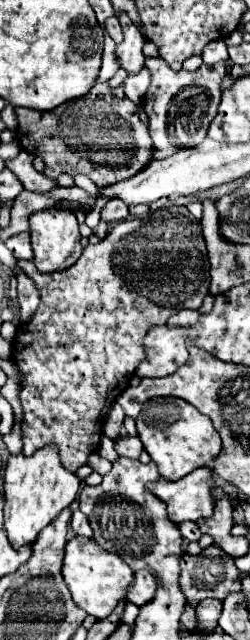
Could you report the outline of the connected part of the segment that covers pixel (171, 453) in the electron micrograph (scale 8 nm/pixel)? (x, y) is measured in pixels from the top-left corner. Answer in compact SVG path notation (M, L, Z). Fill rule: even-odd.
M181 398L147 400L141 414L137 416L137 434L143 442L143 448L157 464L159 474L169 480L185 478L193 470L209 466L221 450L221 438L209 418L205 418L205 414Z

